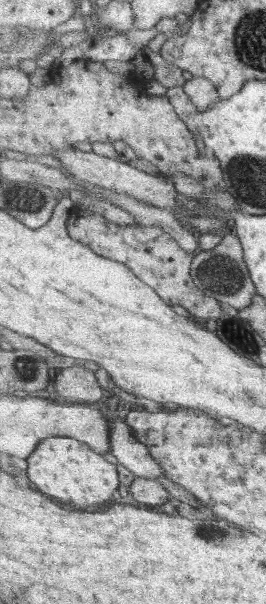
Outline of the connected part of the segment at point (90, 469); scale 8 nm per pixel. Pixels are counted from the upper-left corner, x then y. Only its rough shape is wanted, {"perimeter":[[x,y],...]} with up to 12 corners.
{"perimeter":[[46,438],[28,477],[75,507],[118,495],[120,477],[82,440]]}

